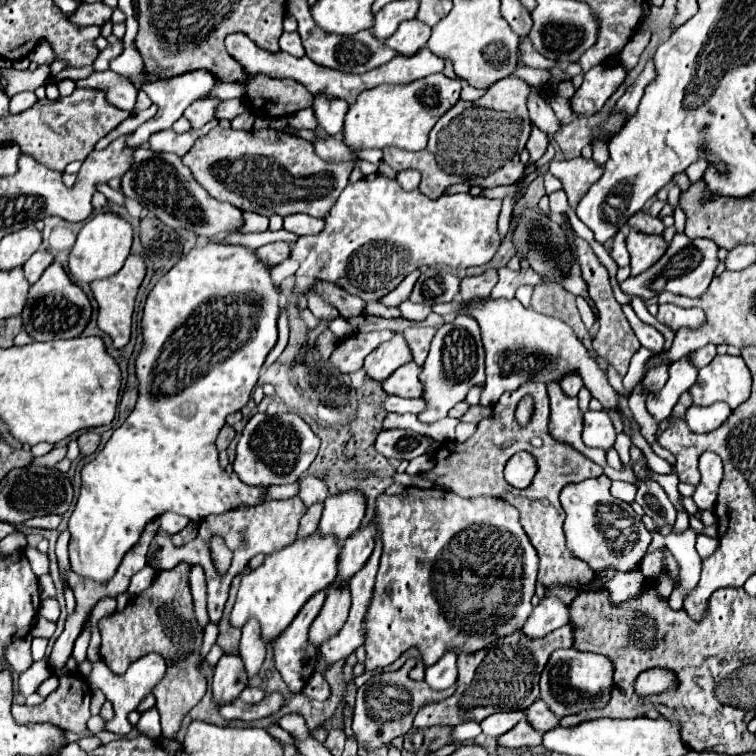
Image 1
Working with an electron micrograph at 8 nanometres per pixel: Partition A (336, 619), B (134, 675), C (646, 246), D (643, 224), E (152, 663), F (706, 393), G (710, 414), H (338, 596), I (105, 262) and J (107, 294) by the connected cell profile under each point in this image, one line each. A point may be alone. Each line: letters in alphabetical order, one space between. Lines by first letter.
A H
B E
C
D
F
G
I
J

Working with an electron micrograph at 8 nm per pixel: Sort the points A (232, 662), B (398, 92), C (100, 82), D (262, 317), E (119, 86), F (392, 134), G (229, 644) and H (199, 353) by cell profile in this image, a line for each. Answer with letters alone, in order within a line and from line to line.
A
B F
C E
D H
G

